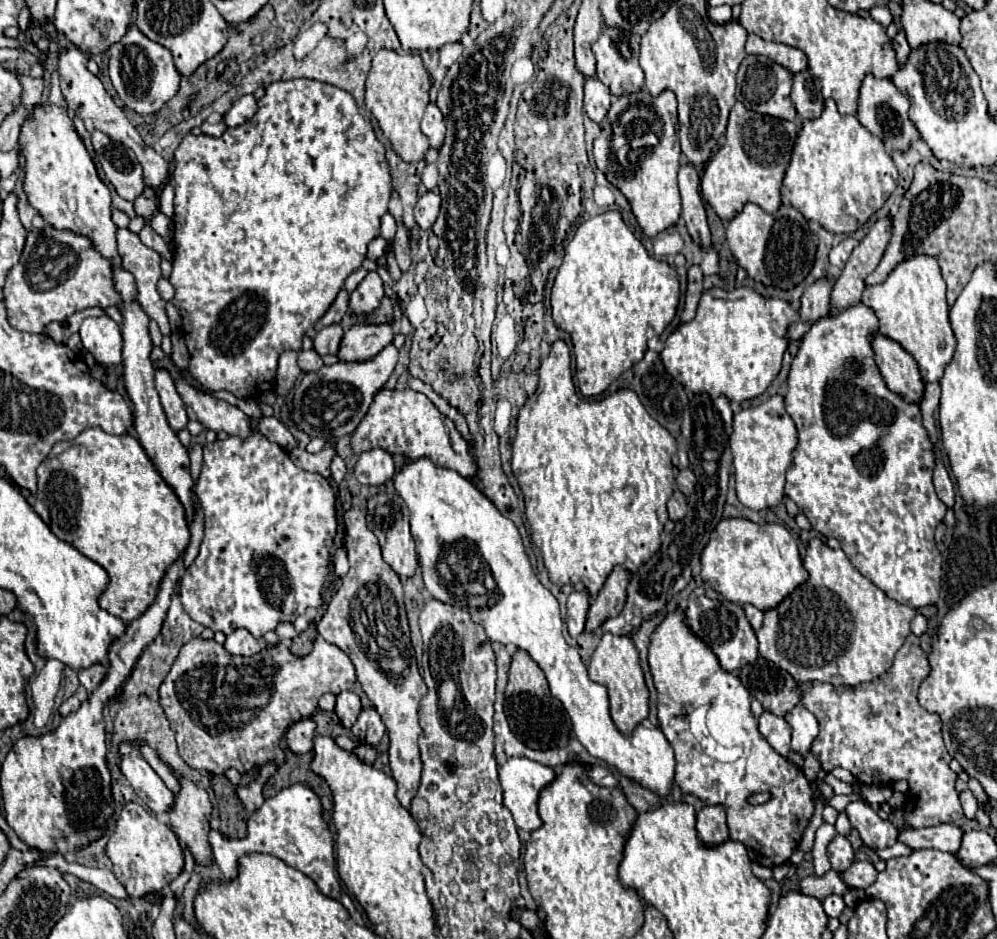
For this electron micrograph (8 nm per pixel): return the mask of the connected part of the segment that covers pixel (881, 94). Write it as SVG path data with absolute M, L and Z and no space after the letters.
M871 74L863 80L861 86L861 96L859 96L859 110L857 110L857 120L877 138L883 140L887 152L899 150L907 152L915 140L919 140L919 132L915 126L911 126L911 120L907 116L909 110L909 98L903 96L891 80L875 80Z

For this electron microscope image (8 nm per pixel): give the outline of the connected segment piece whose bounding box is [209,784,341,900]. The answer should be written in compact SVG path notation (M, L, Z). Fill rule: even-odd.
M291 784L279 790L275 796L265 798L263 806L256 810L247 821L247 836L241 839L229 839L221 836L217 830L211 830L209 842L213 848L213 860L223 872L223 878L229 882L237 876L239 858L253 852L271 854L283 860L287 866L297 868L299 872L313 878L319 890L339 900L341 884L337 878L336 859L333 847L334 836L329 824L323 818L323 808L319 796L307 784ZM297 852L297 854L295 854Z

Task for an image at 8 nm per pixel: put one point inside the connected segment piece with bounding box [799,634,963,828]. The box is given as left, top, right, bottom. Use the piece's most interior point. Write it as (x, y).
(878, 731)

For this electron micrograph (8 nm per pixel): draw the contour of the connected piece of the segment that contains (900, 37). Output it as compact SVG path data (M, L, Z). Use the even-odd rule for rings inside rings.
M903 30L893 38L893 46L895 46L895 52L897 52L897 60L899 60L899 64L903 66L903 62L907 62L907 54L911 52L911 48L909 48L909 44L907 44L907 38L905 38Z

